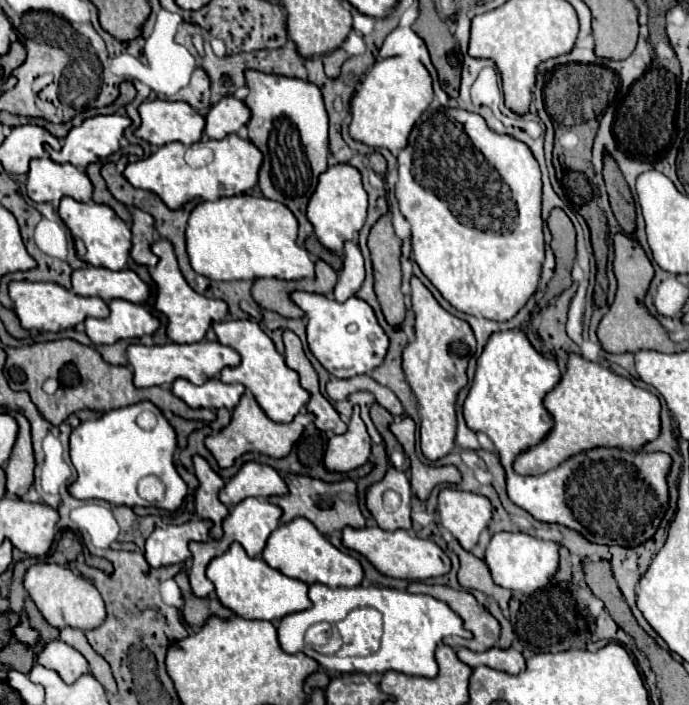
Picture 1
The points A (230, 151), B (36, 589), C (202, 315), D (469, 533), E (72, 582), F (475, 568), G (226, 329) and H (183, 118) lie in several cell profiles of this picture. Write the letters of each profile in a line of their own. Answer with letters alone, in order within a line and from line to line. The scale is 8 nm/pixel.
A
B E
C
D
F
G
H

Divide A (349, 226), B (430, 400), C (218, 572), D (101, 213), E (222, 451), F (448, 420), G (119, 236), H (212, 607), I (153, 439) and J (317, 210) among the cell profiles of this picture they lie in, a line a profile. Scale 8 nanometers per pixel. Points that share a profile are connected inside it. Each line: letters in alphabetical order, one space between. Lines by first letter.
A J
B F
C
D G
E
H
I

